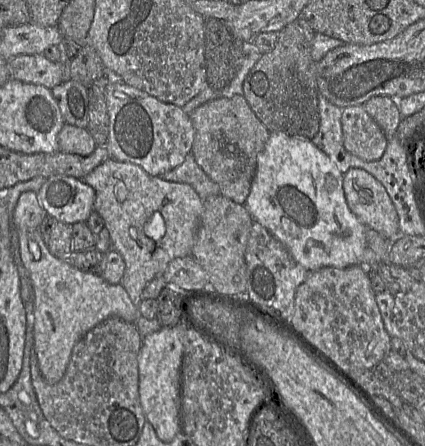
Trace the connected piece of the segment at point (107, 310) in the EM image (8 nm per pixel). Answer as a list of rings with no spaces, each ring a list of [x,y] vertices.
[[[38,229],[18,230],[20,256],[34,289],[34,350],[44,380],[58,383],[65,375],[73,347],[93,327],[109,317],[135,323],[141,316],[121,284],[109,284],[99,274],[79,270],[54,256]]]

